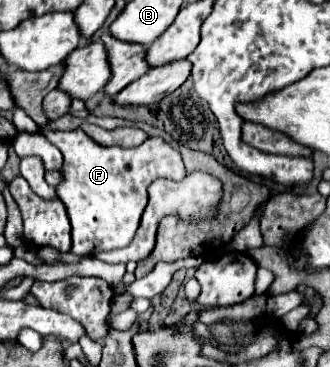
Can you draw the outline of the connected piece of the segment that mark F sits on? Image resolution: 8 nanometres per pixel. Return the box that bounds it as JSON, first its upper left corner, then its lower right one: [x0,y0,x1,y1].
[42,130,186,256]

